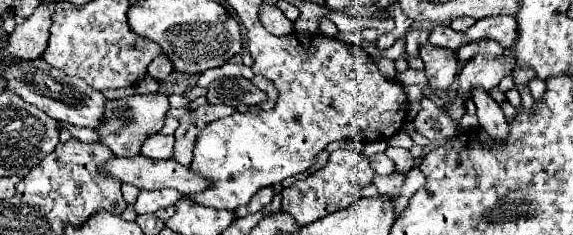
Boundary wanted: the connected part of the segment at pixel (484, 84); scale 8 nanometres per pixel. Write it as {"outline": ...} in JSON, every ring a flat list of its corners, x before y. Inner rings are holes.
{"outline":[[508,51,498,59,476,55,460,69,458,95,468,99,468,97,472,97,476,87,482,87,484,91,490,93,500,83,502,77,512,73,512,69,514,69,512,61,514,61,514,57]]}

